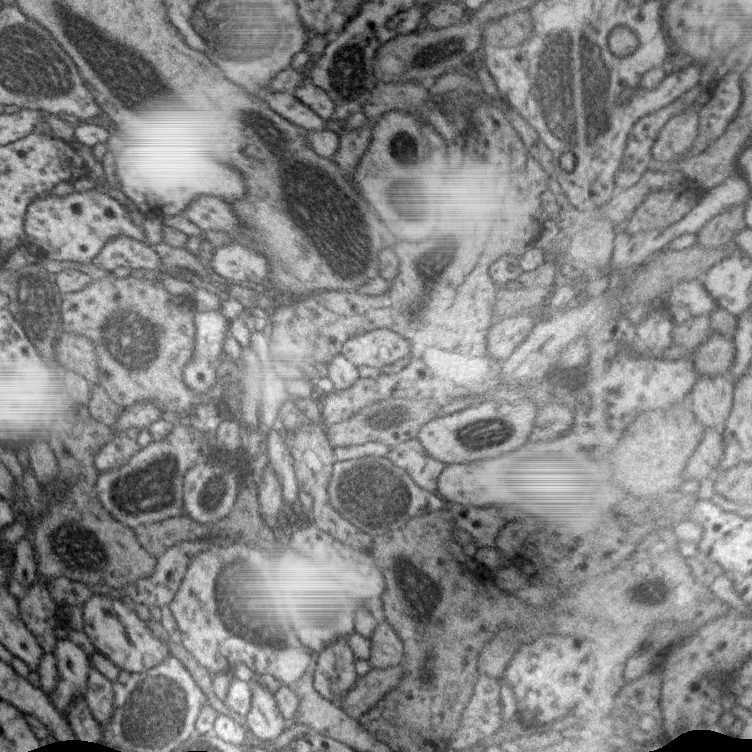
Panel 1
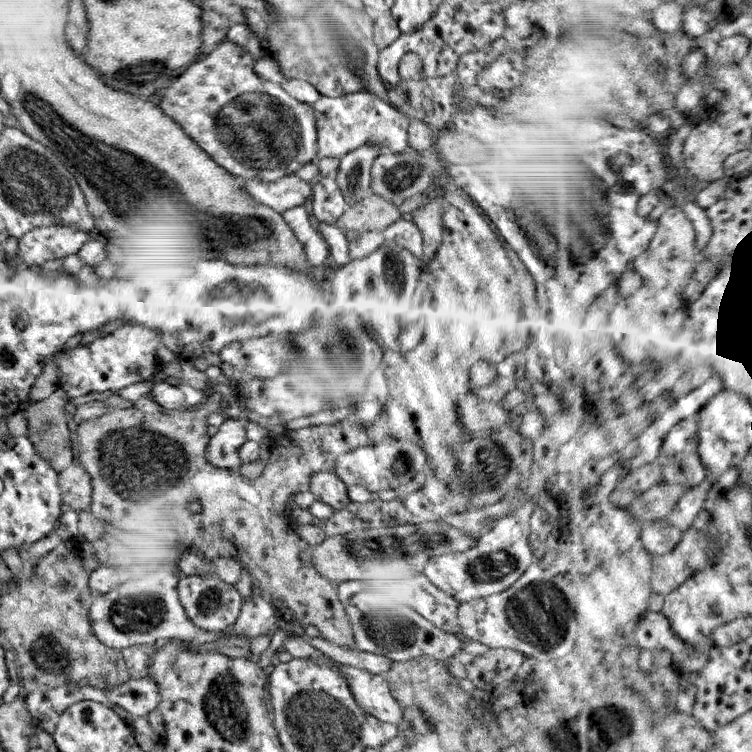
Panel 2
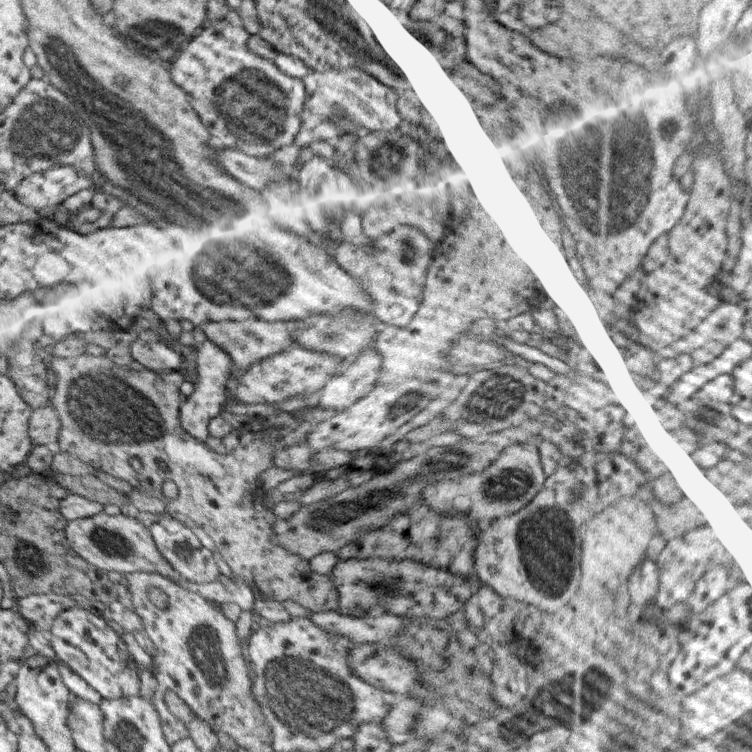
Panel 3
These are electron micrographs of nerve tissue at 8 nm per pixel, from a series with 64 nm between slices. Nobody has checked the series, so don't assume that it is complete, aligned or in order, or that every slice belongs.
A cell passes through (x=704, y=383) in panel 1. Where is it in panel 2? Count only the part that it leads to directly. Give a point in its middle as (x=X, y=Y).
(x=660, y=538)

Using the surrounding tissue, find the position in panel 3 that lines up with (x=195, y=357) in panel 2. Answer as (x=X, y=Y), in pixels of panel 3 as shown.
(x=172, y=319)

